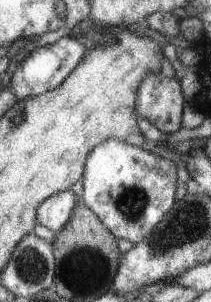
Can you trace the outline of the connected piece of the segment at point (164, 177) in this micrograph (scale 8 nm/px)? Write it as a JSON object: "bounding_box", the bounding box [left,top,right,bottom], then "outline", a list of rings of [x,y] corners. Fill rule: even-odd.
{"bounding_box":[81,138,177,244],"outline":[[[111,138],[100,143],[87,160],[81,202],[87,204],[102,222],[115,234],[117,239],[127,239],[133,244],[149,238],[155,228],[170,213],[177,201],[177,163],[155,152]]]}

